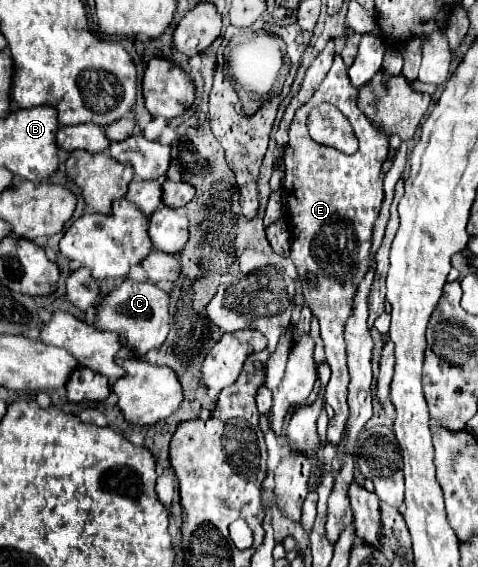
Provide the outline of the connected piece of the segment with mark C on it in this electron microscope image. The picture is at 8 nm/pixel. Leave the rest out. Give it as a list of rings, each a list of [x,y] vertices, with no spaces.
[[[126,279],[116,291],[102,299],[102,307],[98,309],[98,329],[114,331],[122,337],[124,345],[134,353],[148,353],[150,349],[158,349],[170,331],[170,315],[168,315],[170,295],[158,289],[154,283],[134,283]]]

